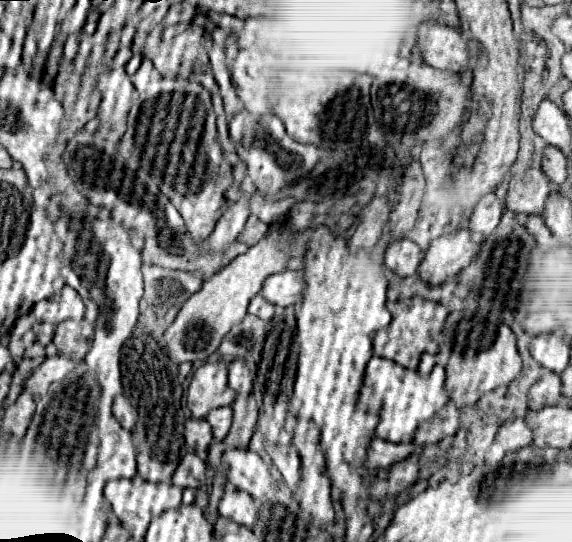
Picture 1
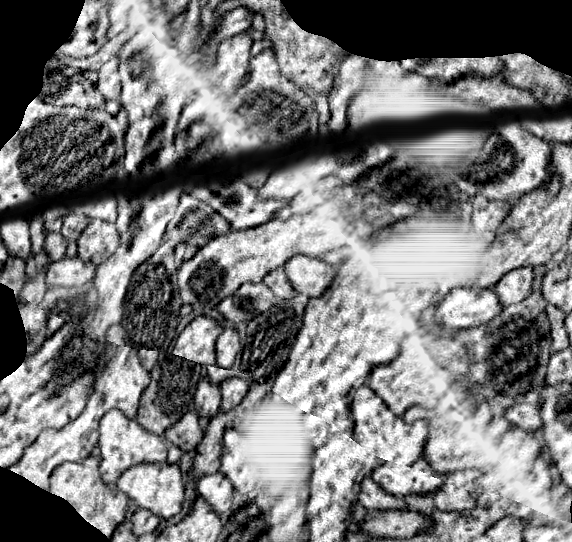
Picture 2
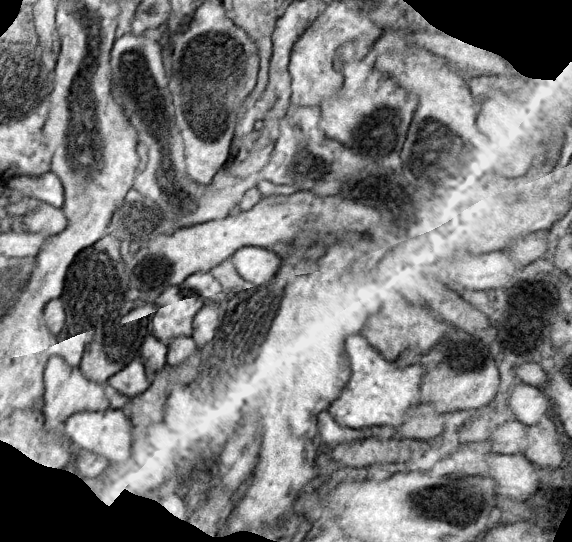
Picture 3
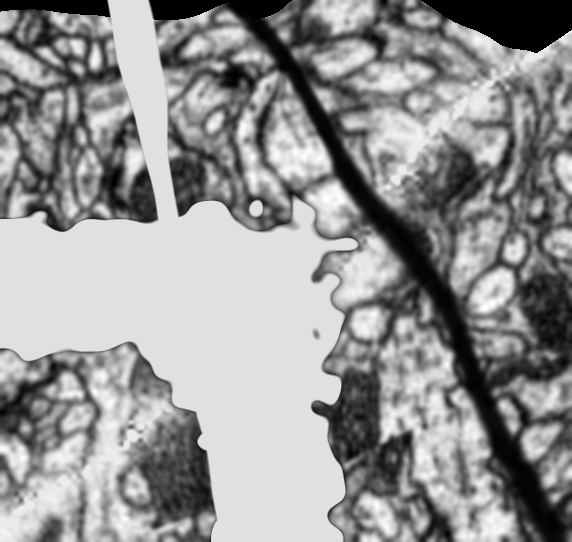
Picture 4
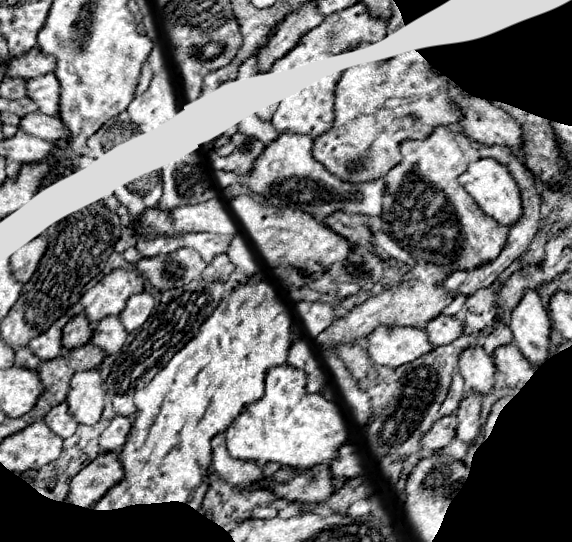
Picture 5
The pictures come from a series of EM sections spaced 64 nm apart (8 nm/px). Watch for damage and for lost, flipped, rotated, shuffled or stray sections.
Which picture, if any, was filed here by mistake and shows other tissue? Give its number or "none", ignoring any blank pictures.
none

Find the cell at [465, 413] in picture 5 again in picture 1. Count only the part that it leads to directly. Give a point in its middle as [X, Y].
[558, 213]

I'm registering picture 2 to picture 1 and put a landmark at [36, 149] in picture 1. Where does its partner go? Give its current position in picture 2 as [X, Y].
[148, 104]

